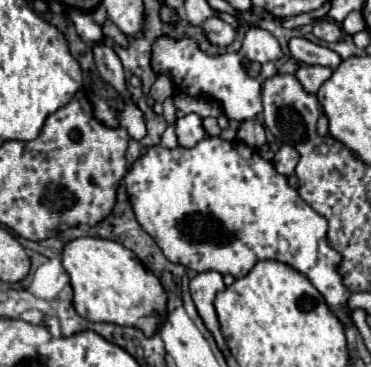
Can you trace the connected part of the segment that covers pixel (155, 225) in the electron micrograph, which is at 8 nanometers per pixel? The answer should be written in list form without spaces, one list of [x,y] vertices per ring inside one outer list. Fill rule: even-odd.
[[[205,137],[191,149],[165,149],[161,145],[155,145],[135,161],[133,169],[129,169],[123,181],[139,225],[155,239],[169,261],[183,263],[197,273],[231,273],[235,279],[245,277],[257,261],[281,261],[297,273],[305,275],[323,295],[327,305],[337,313],[337,317],[341,321],[349,321],[347,297],[351,295],[351,291],[345,289],[337,271],[337,265],[341,261],[339,253],[327,243],[327,221],[319,213],[315,213],[297,195],[297,191],[289,187],[287,177],[277,173],[273,163],[265,161],[255,149],[247,147],[245,143],[225,141],[221,137]]]

